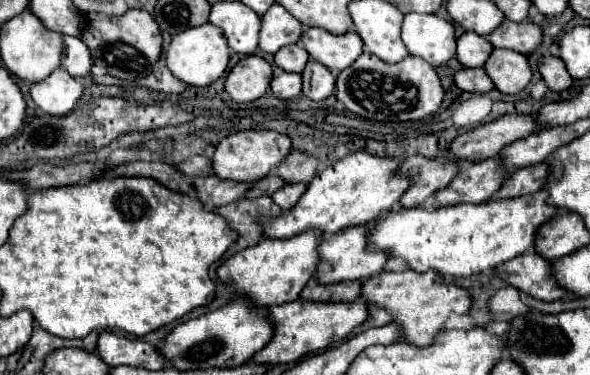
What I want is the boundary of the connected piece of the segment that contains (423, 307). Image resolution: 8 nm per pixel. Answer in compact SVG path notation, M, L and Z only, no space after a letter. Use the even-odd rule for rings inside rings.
M382 271L370 279L366 279L362 283L362 291L364 291L364 299L370 301L370 303L378 303L382 307L386 307L392 315L394 315L394 321L398 321L402 327L406 327L406 335L404 335L404 341L408 343L418 343L422 347L428 347L434 343L436 335L442 333L442 327L444 323L448 321L448 317L452 313L456 315L466 315L470 313L472 309L472 293L456 283L446 283L446 279L436 273L436 271L426 271L426 273L416 273L416 271L402 271L402 272L393 272L393 271Z

